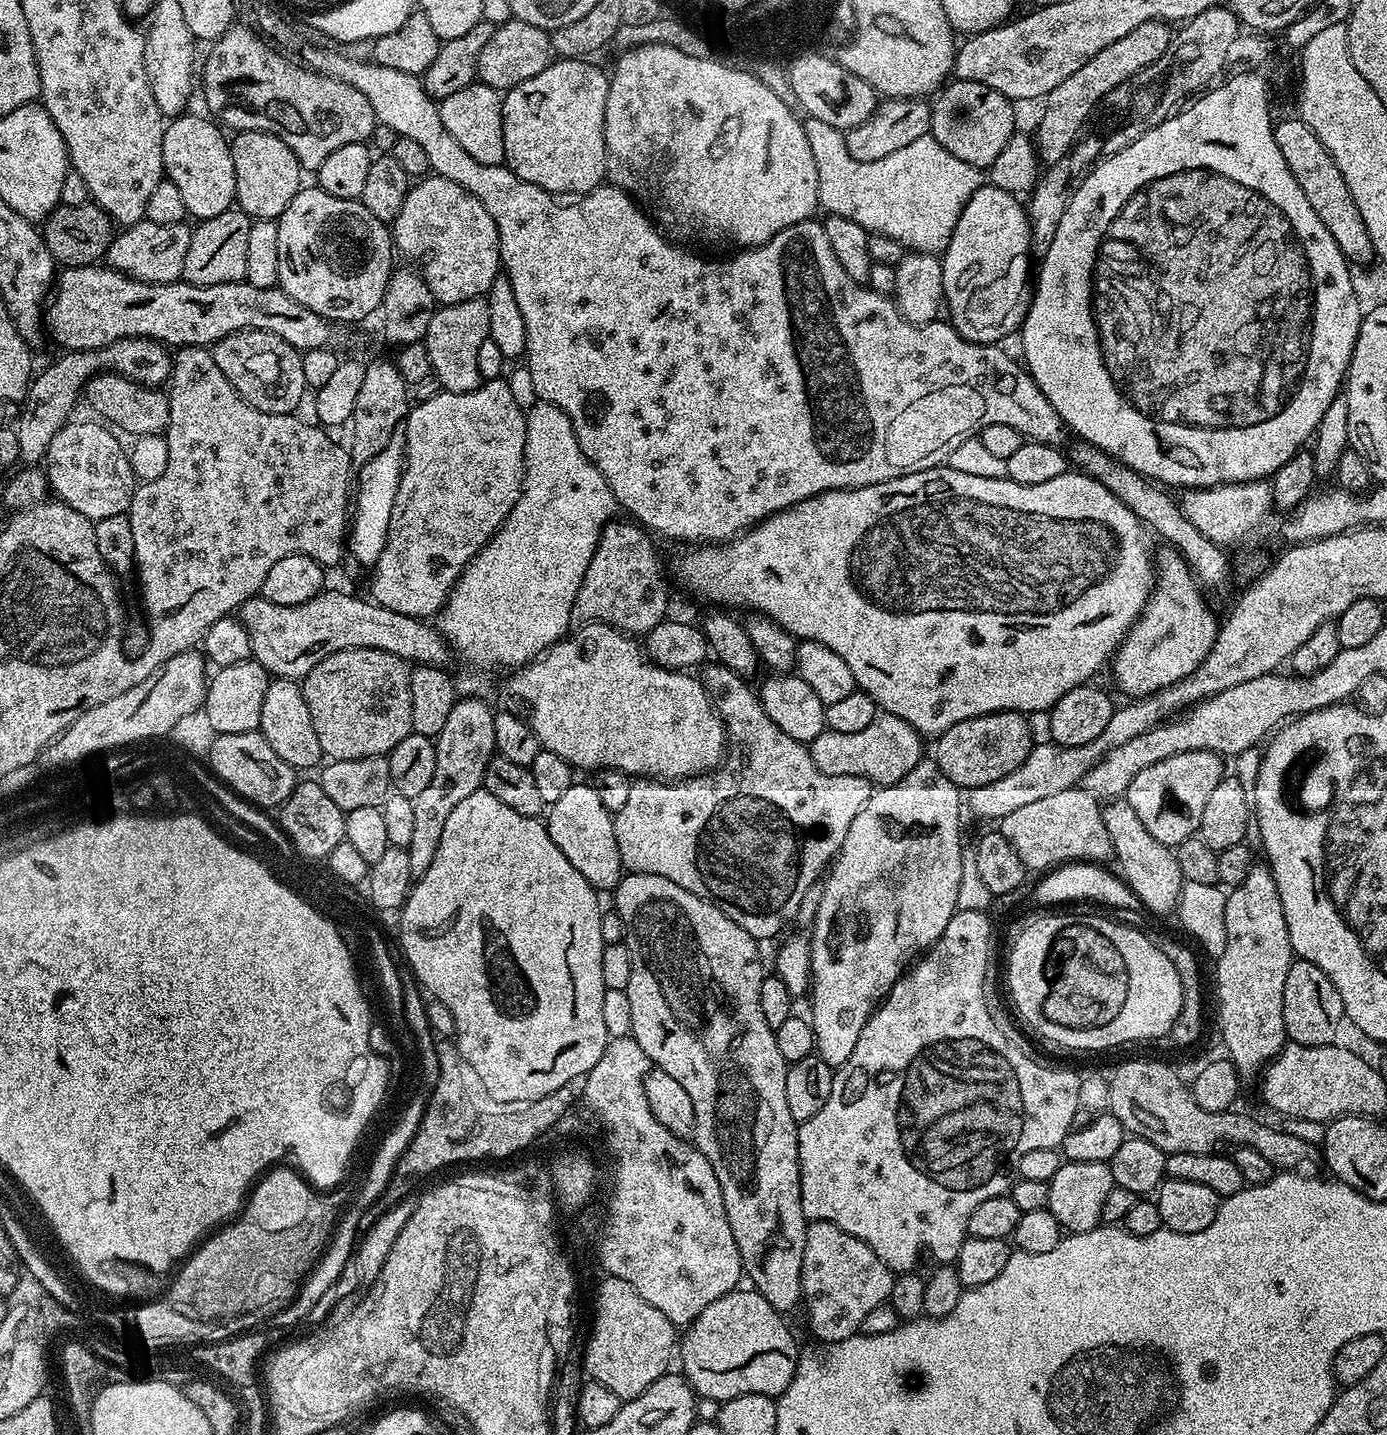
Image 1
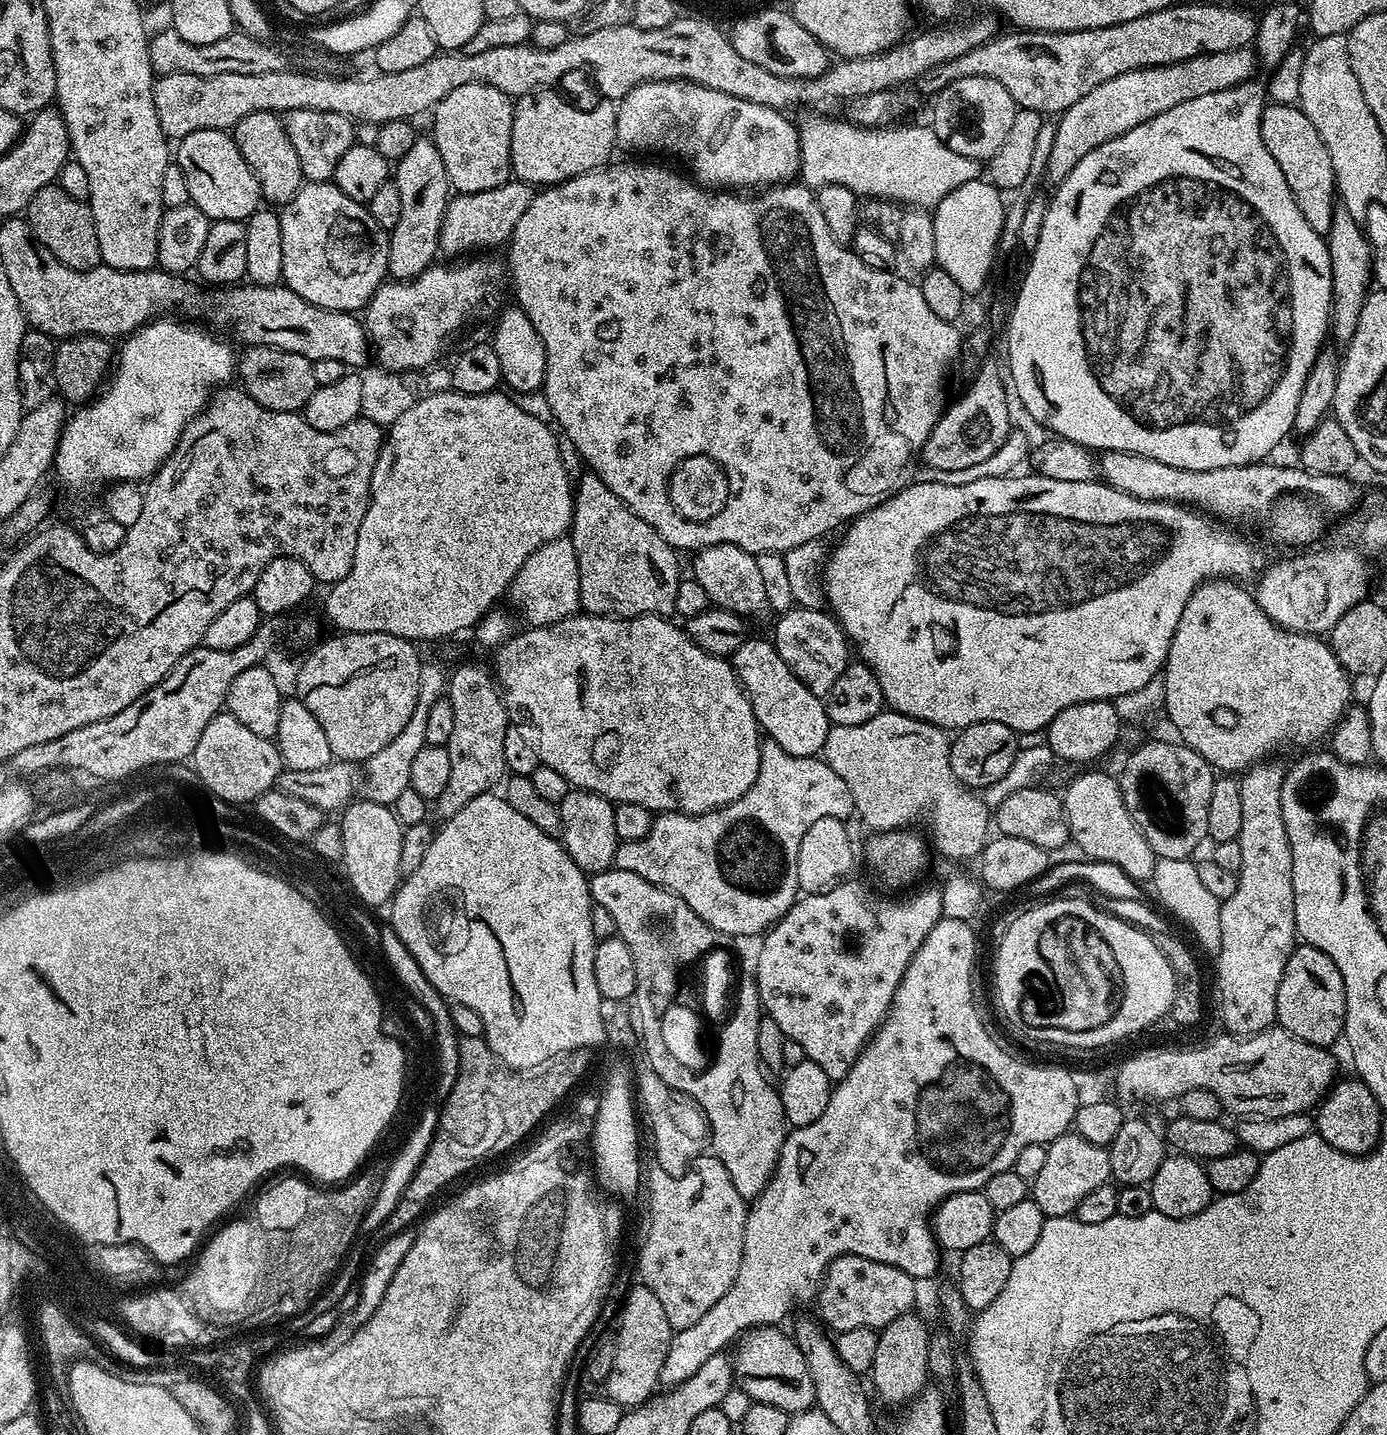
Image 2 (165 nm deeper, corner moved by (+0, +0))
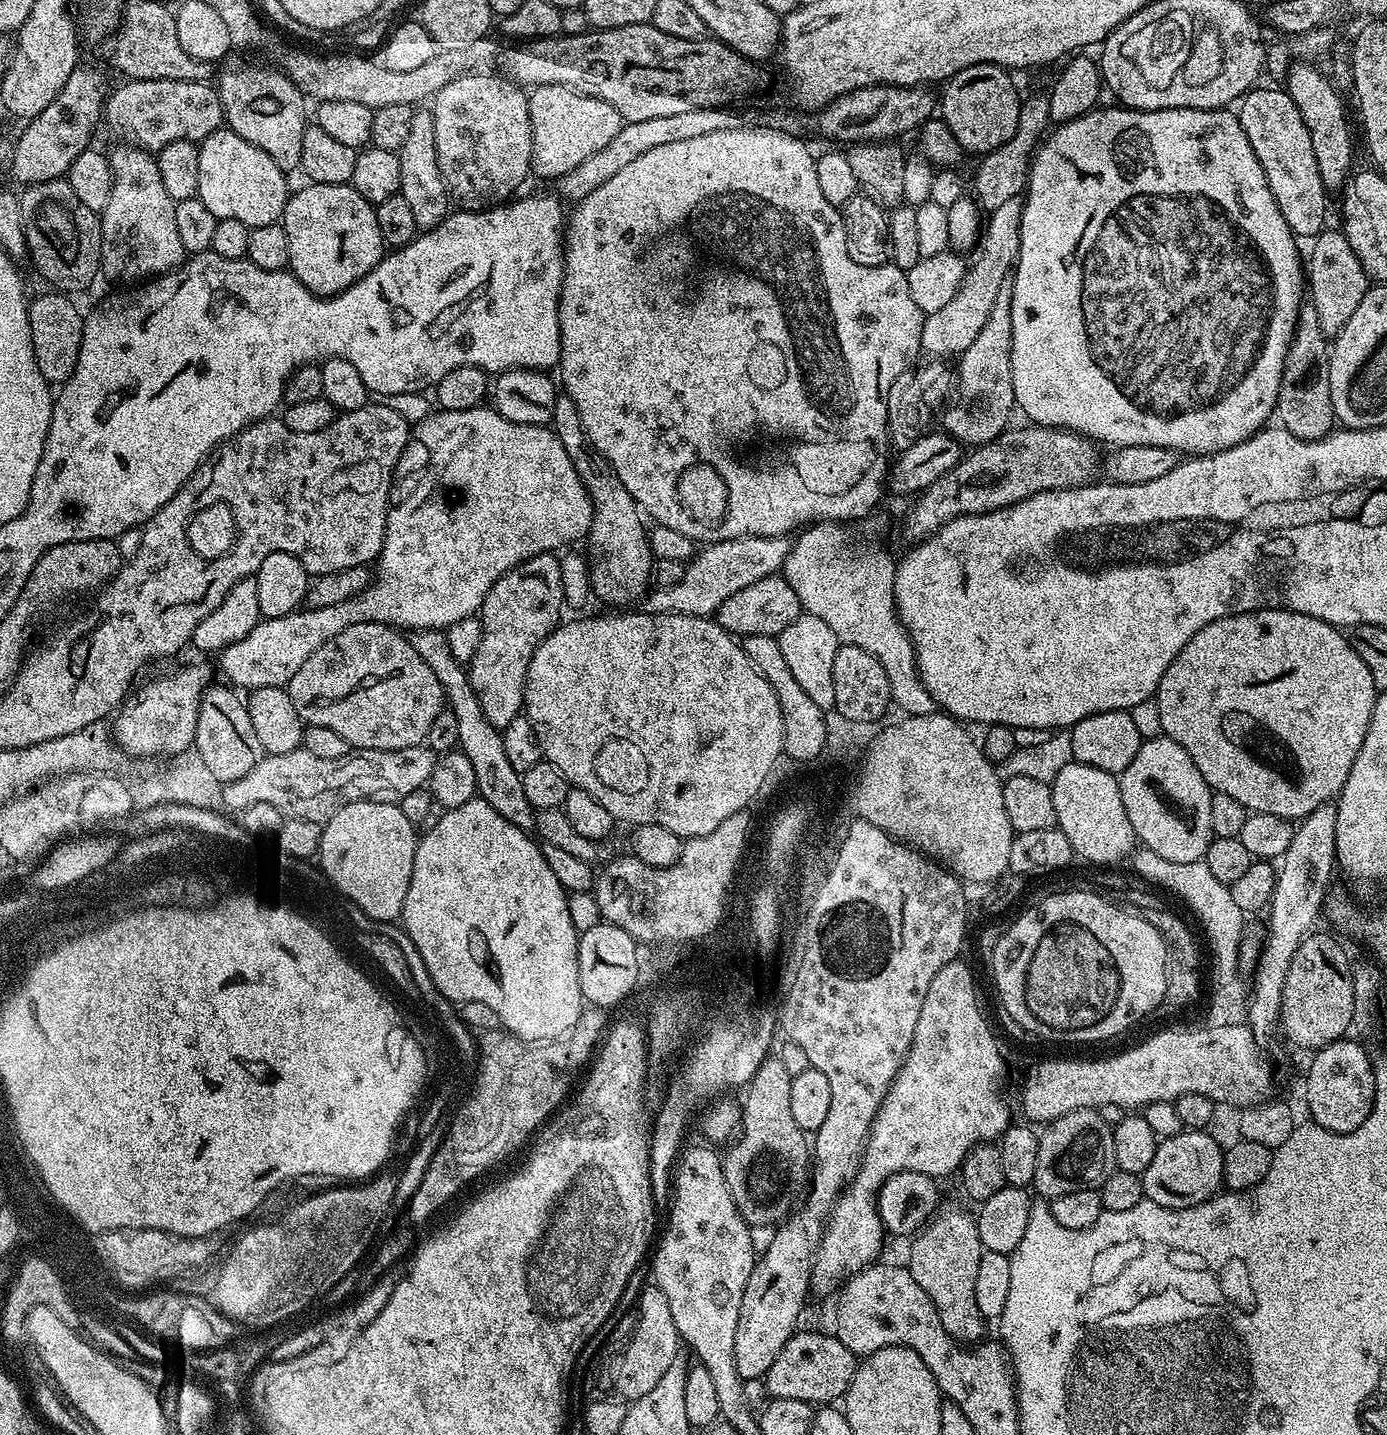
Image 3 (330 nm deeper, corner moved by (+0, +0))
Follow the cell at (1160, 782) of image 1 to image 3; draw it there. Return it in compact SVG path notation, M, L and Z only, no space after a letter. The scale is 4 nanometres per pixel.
M1163 734L1152 740L1144 740L1138 754L1134 754L1134 762L1130 762L1130 766L1119 773L1118 779L1122 806L1126 806L1126 818L1130 818L1130 826L1134 826L1136 839L1143 847L1154 850L1154 854L1158 854L1158 858L1166 858L1166 862L1194 862L1204 859L1208 844L1214 838L1210 826L1213 791L1206 778L1202 778L1198 766L1194 766L1194 758L1190 758L1190 754L1186 754L1186 750L1178 746L1178 742Z

